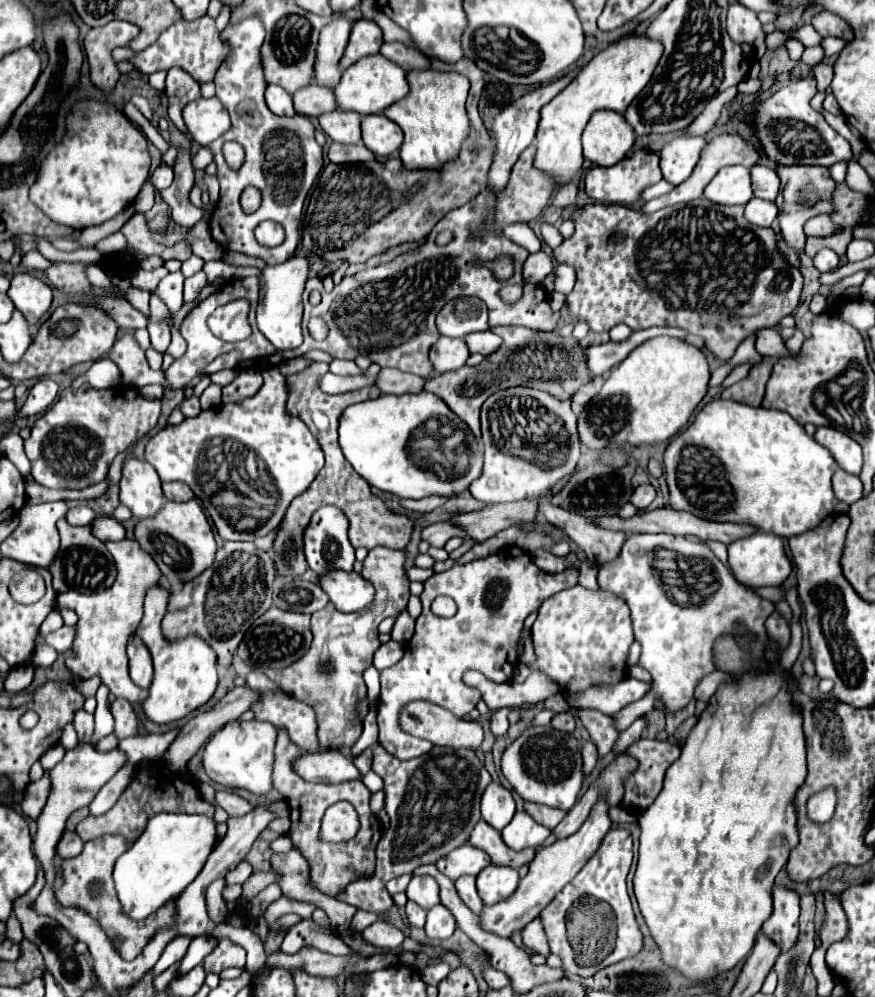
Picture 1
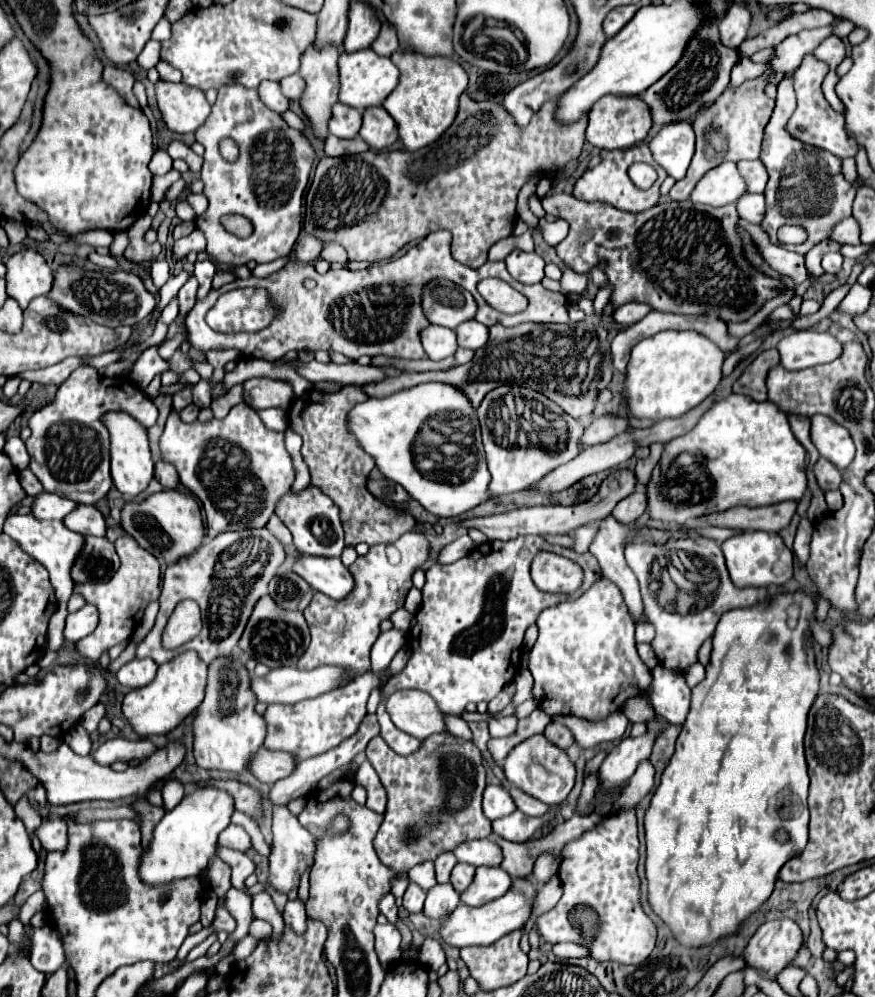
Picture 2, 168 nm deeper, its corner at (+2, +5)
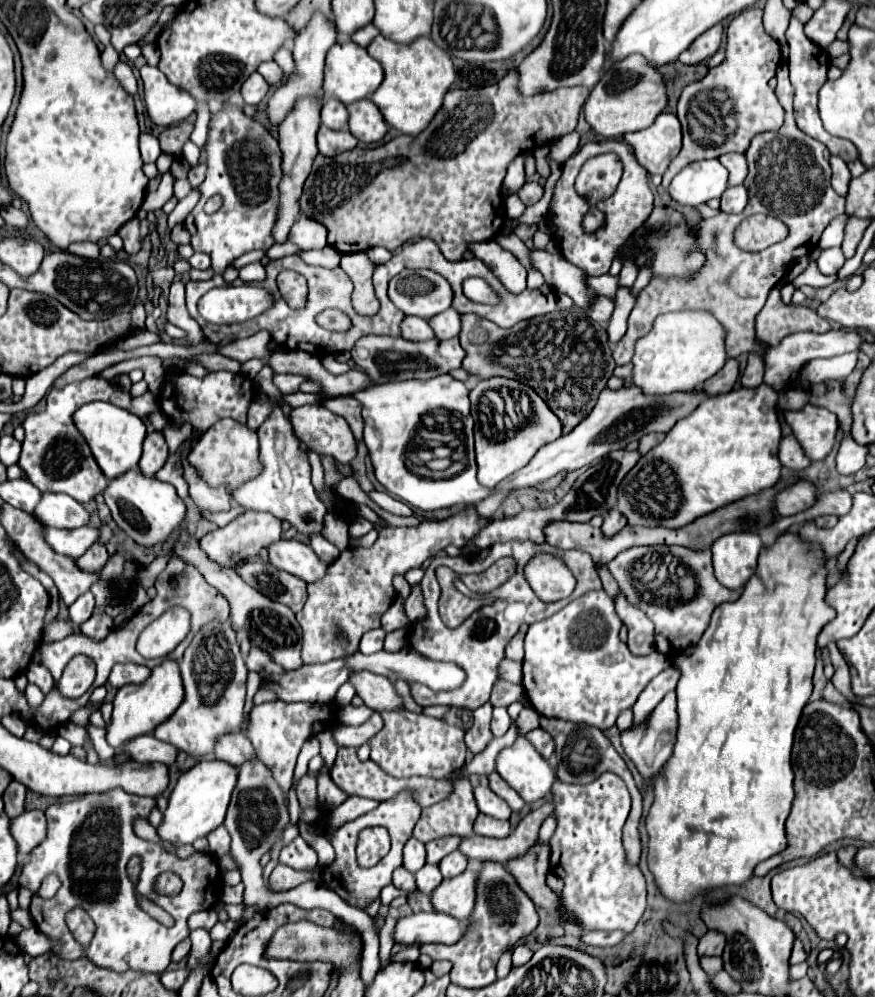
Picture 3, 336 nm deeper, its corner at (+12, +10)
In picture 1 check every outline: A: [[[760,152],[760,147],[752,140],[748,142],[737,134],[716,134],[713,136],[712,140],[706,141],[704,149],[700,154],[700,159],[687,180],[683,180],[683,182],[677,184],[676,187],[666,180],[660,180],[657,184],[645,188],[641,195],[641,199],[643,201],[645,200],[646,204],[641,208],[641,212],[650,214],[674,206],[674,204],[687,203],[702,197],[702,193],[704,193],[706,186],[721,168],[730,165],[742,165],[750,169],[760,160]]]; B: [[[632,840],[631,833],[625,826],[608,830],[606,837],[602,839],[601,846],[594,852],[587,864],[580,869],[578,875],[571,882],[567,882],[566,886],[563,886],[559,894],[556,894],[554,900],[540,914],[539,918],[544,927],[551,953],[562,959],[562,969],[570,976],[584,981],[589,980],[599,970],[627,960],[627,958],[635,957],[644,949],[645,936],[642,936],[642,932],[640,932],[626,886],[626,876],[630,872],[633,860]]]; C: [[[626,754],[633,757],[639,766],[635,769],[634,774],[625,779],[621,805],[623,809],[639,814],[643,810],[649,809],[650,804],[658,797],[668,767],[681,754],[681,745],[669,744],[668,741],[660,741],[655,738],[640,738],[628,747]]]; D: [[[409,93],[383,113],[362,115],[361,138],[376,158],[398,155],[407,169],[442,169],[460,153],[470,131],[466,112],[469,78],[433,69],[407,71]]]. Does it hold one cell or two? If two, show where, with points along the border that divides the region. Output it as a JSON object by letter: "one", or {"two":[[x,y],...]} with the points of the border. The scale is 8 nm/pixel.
{"A":{"two":[[674,186],[668,193],[650,199],[646,203]]},"B":"one","C":"one","D":{"two":[[382,113],[391,119],[401,130],[402,143],[397,154]]}}

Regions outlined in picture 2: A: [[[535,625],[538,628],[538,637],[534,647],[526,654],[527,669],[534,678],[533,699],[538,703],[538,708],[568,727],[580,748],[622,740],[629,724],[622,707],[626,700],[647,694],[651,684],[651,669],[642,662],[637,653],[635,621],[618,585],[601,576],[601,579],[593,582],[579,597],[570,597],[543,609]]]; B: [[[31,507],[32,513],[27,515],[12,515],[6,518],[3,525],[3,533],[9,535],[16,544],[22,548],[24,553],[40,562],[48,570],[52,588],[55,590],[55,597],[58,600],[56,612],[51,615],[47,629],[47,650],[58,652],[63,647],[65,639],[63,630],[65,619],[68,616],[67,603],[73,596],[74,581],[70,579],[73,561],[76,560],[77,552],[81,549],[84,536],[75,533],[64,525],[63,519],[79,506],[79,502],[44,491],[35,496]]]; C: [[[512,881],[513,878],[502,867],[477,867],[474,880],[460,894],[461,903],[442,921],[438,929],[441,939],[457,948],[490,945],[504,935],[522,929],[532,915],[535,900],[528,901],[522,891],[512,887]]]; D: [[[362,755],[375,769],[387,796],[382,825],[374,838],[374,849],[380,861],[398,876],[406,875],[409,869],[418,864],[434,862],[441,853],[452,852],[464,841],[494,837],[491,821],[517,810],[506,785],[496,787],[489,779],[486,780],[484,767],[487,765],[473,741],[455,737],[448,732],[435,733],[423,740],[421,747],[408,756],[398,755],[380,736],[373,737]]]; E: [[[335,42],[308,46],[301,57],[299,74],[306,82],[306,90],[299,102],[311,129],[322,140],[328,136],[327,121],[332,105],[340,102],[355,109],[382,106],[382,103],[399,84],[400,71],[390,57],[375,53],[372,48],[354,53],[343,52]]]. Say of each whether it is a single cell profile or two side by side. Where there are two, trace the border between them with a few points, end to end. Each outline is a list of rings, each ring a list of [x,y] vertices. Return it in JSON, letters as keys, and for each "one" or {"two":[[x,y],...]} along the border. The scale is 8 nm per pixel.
{"A":{"two":[[621,710],[614,710],[599,720],[588,720],[573,714],[561,713],[553,716]]},"B":{"two":[[31,514],[41,519],[62,520]]},"C":{"two":[[511,887],[497,898],[478,906],[461,903]]},"D":{"two":[[489,782],[482,791],[481,809],[484,816],[490,822]]},"E":{"two":[[342,51],[338,55],[337,60],[338,80],[340,83],[338,90],[339,101]]}}

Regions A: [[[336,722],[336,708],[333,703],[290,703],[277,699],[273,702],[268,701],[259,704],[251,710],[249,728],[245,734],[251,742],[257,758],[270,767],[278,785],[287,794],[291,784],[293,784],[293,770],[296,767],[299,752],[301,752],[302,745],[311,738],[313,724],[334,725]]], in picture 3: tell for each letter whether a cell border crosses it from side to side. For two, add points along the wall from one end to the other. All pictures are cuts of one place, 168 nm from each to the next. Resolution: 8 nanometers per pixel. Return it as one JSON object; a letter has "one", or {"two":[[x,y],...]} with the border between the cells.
{"A":"one"}

